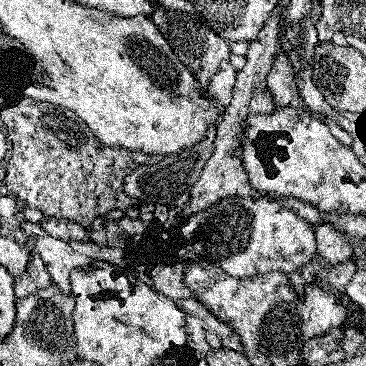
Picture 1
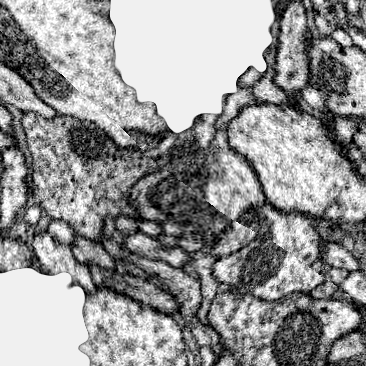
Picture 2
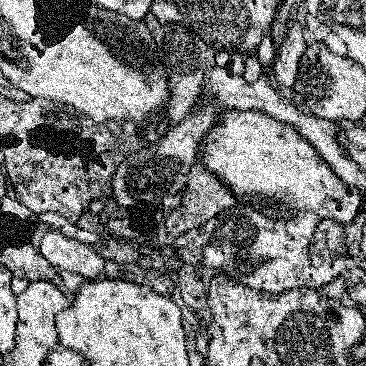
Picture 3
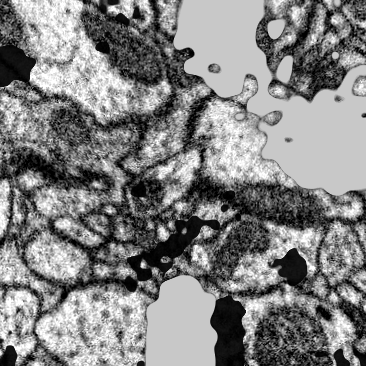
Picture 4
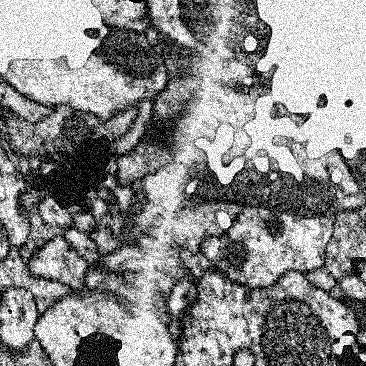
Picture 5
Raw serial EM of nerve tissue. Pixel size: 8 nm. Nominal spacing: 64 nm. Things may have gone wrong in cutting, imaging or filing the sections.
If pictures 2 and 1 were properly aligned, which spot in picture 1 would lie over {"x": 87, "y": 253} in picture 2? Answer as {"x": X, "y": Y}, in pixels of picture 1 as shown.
{"x": 72, "y": 236}

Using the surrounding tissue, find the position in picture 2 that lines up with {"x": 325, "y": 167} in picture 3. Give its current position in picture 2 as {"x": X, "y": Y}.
{"x": 337, "y": 165}

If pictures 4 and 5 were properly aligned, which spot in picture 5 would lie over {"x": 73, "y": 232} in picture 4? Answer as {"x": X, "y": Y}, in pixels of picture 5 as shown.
{"x": 69, "y": 239}

